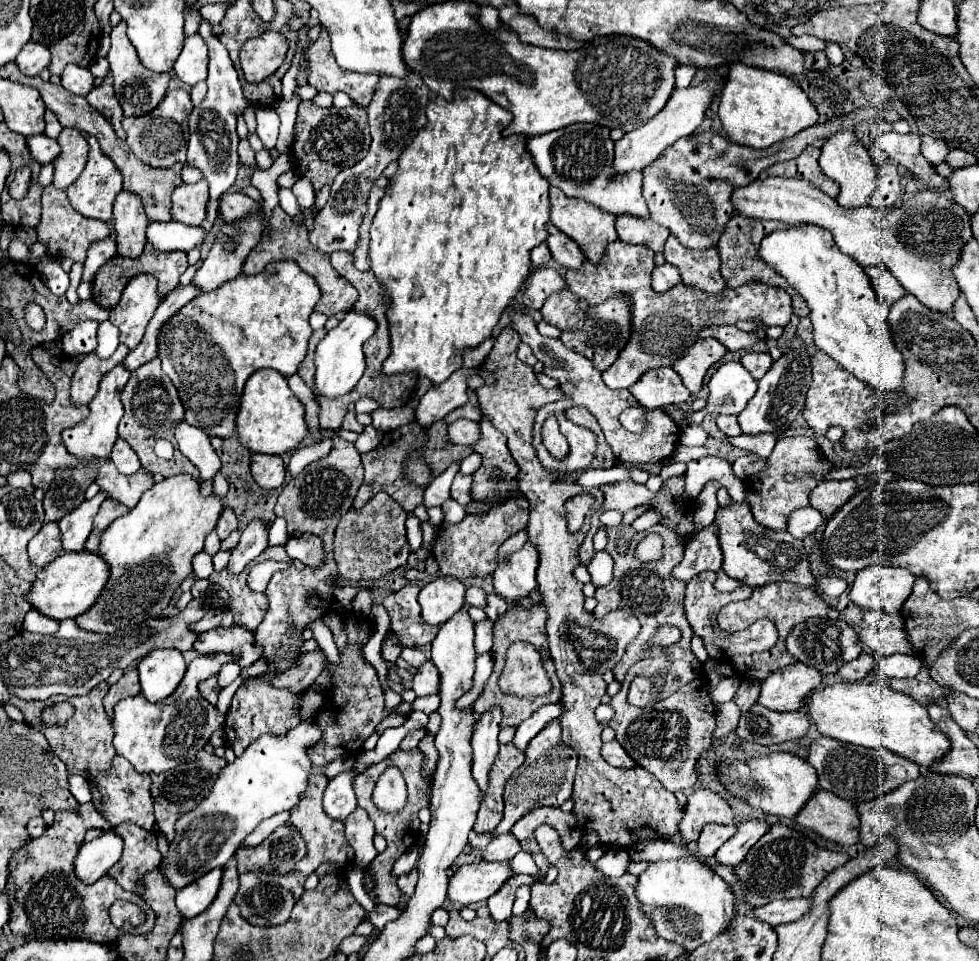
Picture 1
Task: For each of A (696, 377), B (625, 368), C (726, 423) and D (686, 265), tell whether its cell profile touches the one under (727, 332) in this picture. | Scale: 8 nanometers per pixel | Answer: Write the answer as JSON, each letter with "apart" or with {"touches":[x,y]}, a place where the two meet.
{"A":{"touches":[716,339]},"B":{"touches":[714,325]},"C":"apart","D":"apart"}

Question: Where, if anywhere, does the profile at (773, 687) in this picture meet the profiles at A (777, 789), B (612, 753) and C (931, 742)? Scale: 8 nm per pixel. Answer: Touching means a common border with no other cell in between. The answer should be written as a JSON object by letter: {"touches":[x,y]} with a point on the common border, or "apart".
{"A":"apart","B":"apart","C":{"touches":[810,695]}}

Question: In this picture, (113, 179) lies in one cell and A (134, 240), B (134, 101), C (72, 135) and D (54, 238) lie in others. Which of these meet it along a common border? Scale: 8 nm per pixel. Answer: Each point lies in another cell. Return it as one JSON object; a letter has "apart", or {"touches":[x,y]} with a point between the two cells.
{"A":{"touches":[113,204]},"B":"apart","C":{"touches":[85,163]},"D":{"touches":[80,212]}}

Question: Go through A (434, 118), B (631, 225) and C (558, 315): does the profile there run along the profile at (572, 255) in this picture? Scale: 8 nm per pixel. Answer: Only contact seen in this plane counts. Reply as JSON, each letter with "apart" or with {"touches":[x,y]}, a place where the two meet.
{"A":{"touches":[547,231]},"B":"apart","C":"apart"}

